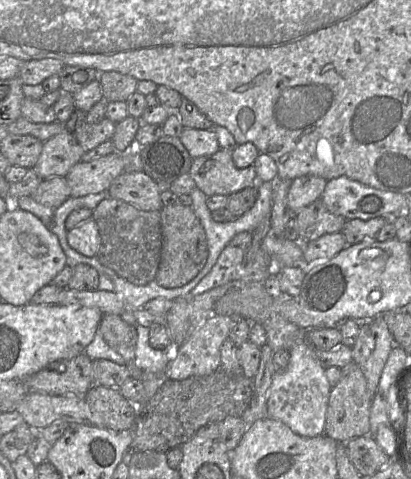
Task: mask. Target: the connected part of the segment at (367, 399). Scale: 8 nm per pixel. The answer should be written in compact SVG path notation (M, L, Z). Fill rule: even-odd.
M352 361L341 369L341 378L331 389L325 421L325 435L339 443L347 443L353 438L365 436L370 430L370 410L374 394L368 389L361 368Z

